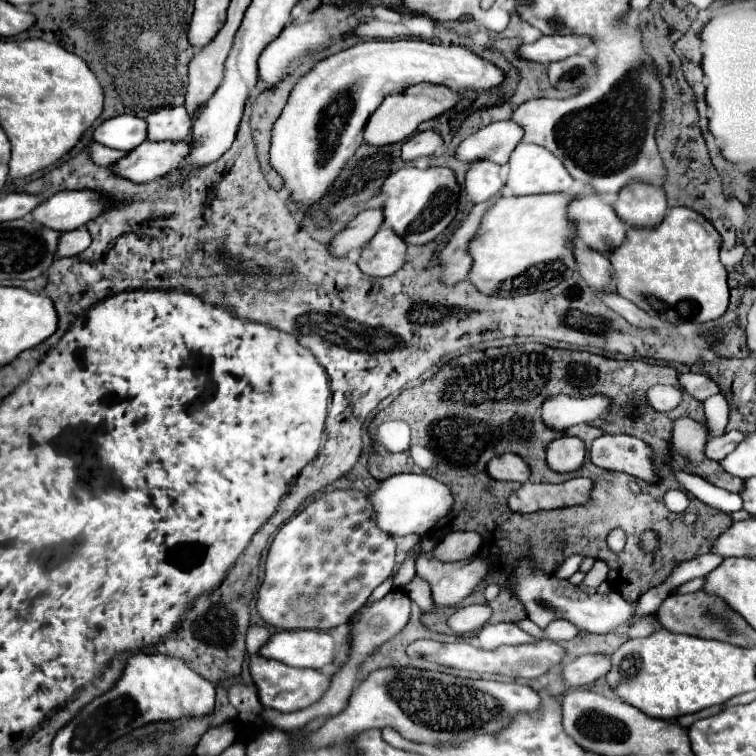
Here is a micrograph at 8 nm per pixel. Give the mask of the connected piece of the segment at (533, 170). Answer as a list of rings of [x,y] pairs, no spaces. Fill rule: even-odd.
[[[520,142],[510,160],[508,160],[508,180],[506,180],[506,188],[510,190],[510,194],[514,196],[528,196],[528,194],[544,194],[544,192],[568,192],[574,188],[574,180],[572,176],[566,172],[564,164],[550,154],[548,150],[544,150],[544,146],[536,146],[536,144],[524,144]]]

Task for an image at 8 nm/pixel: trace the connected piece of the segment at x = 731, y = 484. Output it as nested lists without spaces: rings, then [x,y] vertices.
[[[678,418],[672,424],[672,440],[670,440],[670,454],[668,460],[676,470],[698,474],[704,480],[712,482],[718,488],[728,492],[740,492],[742,480],[732,478],[720,470],[718,462],[704,458],[704,446],[708,442],[708,432],[704,424],[692,418]]]

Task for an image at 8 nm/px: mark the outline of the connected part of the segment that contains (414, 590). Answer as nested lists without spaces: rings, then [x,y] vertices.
[[[416,576],[404,590],[420,606],[420,610],[430,610],[434,606],[434,602],[432,602],[432,596],[430,596],[430,588],[426,588],[424,584],[426,582]]]

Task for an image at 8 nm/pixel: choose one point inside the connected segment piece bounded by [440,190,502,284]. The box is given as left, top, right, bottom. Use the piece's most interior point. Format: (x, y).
(456, 262)

